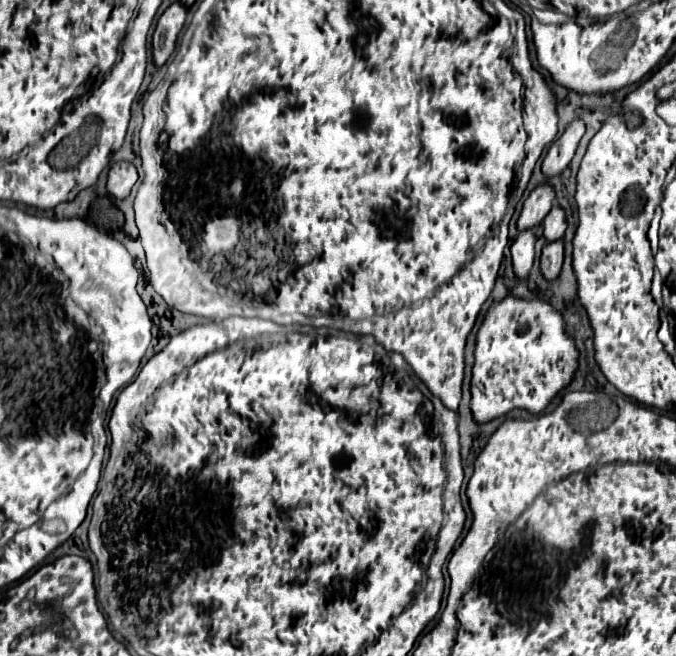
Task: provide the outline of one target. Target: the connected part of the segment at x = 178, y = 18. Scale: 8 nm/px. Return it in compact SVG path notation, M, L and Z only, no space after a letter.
M175 2L159 18L157 28L153 32L153 42L151 42L151 56L153 56L153 64L157 68L163 66L169 60L169 56L173 54L177 36L185 24L185 16L187 16L185 6L181 2Z

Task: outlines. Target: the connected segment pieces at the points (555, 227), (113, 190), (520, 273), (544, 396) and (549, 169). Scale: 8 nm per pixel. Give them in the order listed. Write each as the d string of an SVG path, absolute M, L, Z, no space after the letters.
M553 206L551 212L547 214L547 218L543 220L543 236L547 242L555 242L561 240L565 234L567 222L565 222L565 212L559 206Z
M115 162L109 170L107 192L111 198L123 200L129 196L135 182L137 182L137 168L131 162Z
M527 230L527 232L521 232L511 246L513 272L519 282L527 280L529 270L533 266L533 244L535 244L535 234L531 230Z
M507 296L499 304L493 304L477 332L471 378L471 410L475 420L489 422L513 408L523 408L533 414L545 410L555 394L571 382L577 370L577 348L575 362L563 362L567 358L569 340L563 330L561 312L543 300L517 300Z
M573 120L567 126L565 134L551 144L551 148L541 164L541 170L545 176L557 176L569 166L569 162L575 156L575 150L577 150L577 144L579 144L583 132L585 132L585 124L581 120Z

